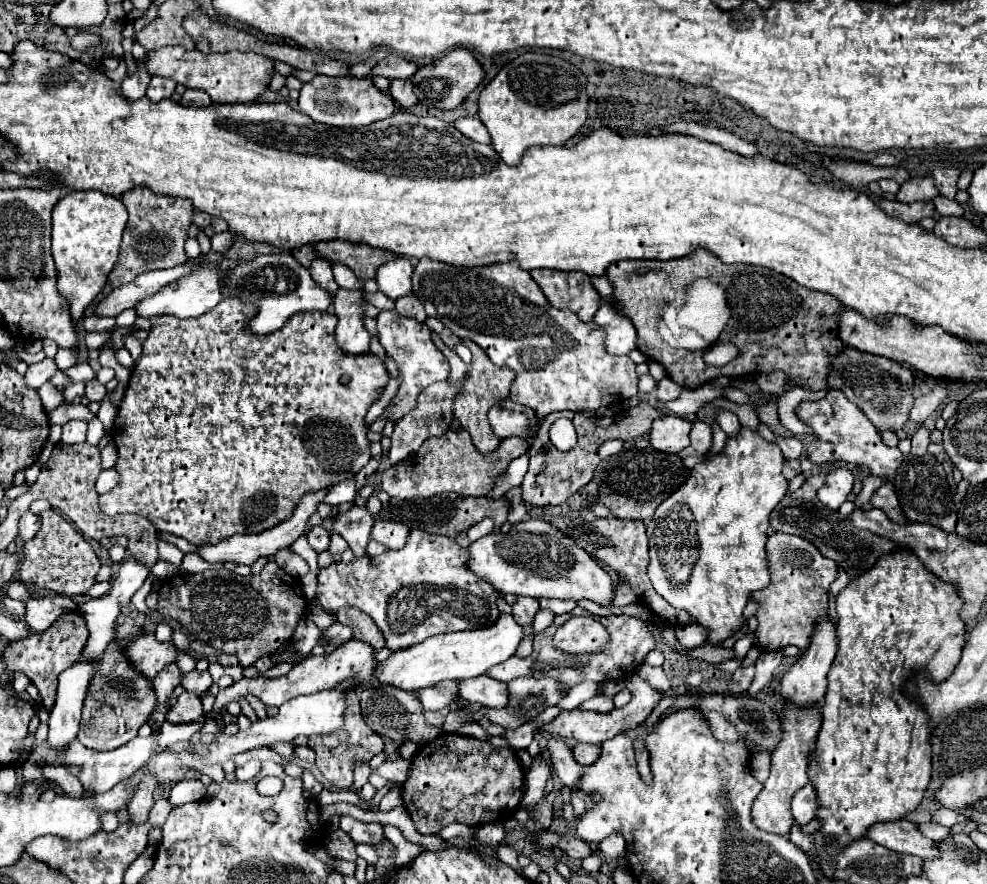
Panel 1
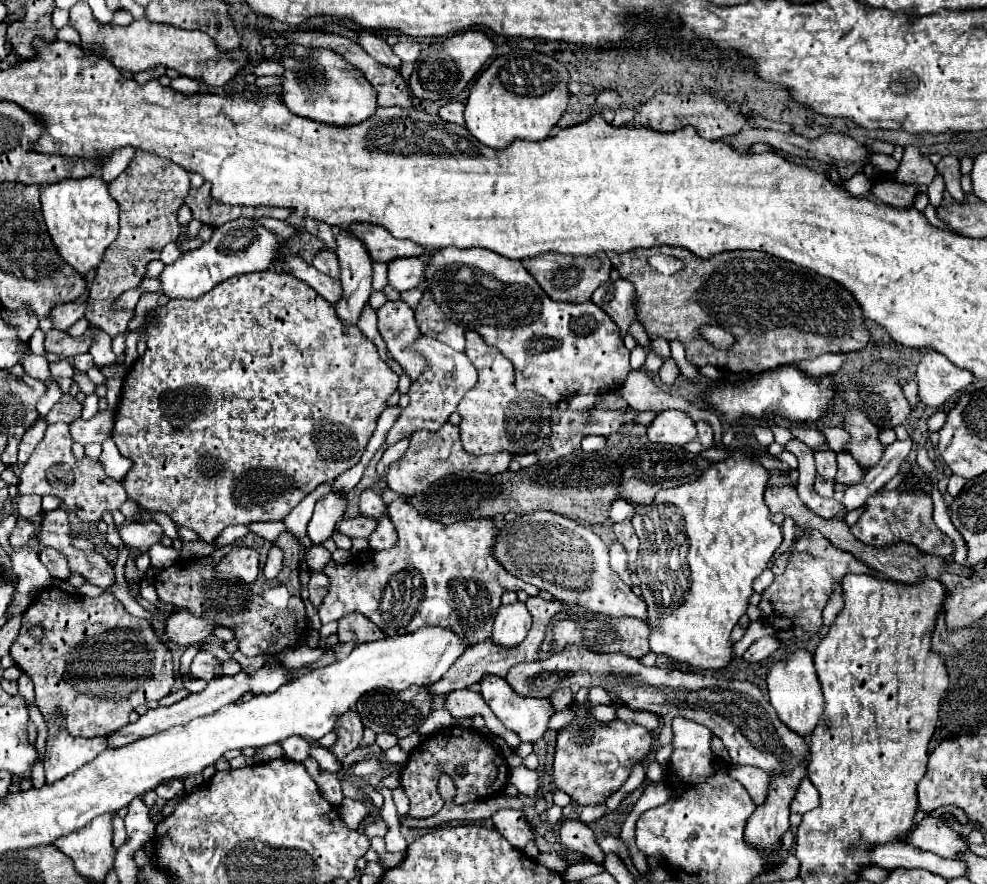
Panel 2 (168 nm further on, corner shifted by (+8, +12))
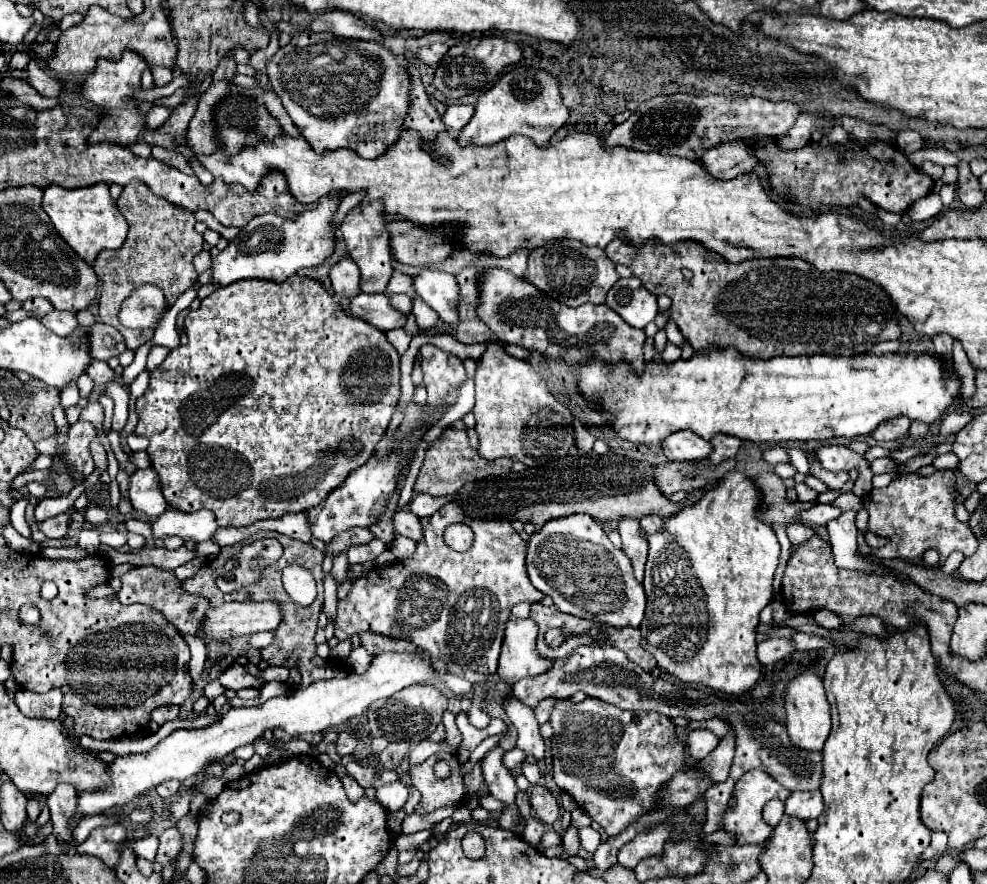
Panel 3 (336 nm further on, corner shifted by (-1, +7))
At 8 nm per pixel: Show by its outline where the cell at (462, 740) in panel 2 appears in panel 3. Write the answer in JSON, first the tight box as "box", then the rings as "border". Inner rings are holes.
{"box":[409,753,469,815],"border":[[[435,753],[425,763],[411,767],[409,773],[411,773],[413,785],[421,793],[421,801],[415,807],[417,815],[427,815],[441,807],[459,805],[465,797],[469,797],[469,791],[463,785],[463,773],[459,765],[461,763],[453,753]],[[439,759],[447,759],[451,763],[449,779],[437,779],[433,775],[433,763]]]}

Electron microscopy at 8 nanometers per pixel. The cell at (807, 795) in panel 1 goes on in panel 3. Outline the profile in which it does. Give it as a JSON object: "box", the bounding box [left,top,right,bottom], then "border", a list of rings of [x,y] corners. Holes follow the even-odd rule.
{"box":[785,791,823,821],"border":[[[795,791],[789,795],[785,801],[785,813],[795,815],[803,821],[807,819],[817,819],[823,813],[823,799],[821,791]]]}

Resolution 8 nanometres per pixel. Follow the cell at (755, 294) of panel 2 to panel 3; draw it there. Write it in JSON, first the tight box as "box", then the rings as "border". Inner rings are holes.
{"box":[605,239,899,359],"border":[[[653,239],[653,241],[647,241],[647,245],[639,251],[635,251],[631,245],[627,247],[627,243],[621,243],[621,241],[611,241],[605,249],[607,257],[613,259],[615,263],[621,263],[621,265],[627,265],[635,277],[641,279],[643,287],[649,289],[653,295],[667,295],[673,299],[673,309],[671,309],[671,319],[677,323],[681,335],[685,337],[685,341],[689,341],[689,345],[695,349],[695,351],[707,351],[707,349],[727,349],[727,347],[735,347],[741,355],[745,357],[753,357],[753,359],[771,359],[771,357],[777,357],[777,355],[787,355],[787,357],[795,357],[795,355],[835,355],[835,357],[853,357],[853,355],[861,355],[865,351],[869,351],[875,343],[881,343],[881,341],[891,341],[891,339],[899,339],[899,325],[895,321],[895,309],[889,301],[889,297],[871,281],[867,279],[861,279],[857,275],[849,275],[849,273],[837,273],[837,271],[831,271],[831,273],[823,273],[819,269],[815,269],[813,265],[809,267],[807,261],[803,259],[783,259],[783,257],[777,257],[777,259],[747,259],[747,261],[741,261],[741,263],[727,263],[723,257],[715,255],[715,253],[709,253],[703,245],[699,243],[693,243],[693,241],[681,241],[681,243],[675,243],[675,245],[663,245],[661,241]],[[681,267],[689,267],[693,269],[693,279],[685,279],[681,275]]]}

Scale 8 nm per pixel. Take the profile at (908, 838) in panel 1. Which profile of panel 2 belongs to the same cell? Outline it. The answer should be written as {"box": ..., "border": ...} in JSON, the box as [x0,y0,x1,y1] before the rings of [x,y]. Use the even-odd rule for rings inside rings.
{"box":[906,816,968,858],"border":[[[926,816],[914,830],[910,830],[906,842],[922,850],[936,852],[944,858],[958,858],[968,850],[968,844],[962,836],[932,816]]]}

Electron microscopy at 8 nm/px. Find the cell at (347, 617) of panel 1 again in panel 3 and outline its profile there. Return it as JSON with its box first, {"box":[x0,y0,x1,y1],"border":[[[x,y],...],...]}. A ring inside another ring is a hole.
{"box":[361,633,415,655],"border":[[[361,633],[361,645],[377,655],[377,653],[383,653],[383,651],[411,651],[415,649],[415,645],[411,641],[403,641],[403,639],[391,639],[391,637],[383,637],[379,633]]]}

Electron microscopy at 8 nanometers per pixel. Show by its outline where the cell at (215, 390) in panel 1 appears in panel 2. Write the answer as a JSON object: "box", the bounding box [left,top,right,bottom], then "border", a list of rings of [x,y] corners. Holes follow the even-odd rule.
{"box":[112,272,398,542],"border":[[[256,272],[232,276],[230,280],[212,288],[198,300],[170,300],[166,306],[156,308],[156,320],[146,332],[146,356],[138,358],[124,378],[122,398],[116,412],[112,438],[122,456],[134,462],[124,478],[128,498],[150,512],[166,512],[178,526],[188,526],[206,542],[232,524],[250,524],[264,520],[284,520],[298,502],[308,496],[318,484],[332,484],[334,478],[360,462],[370,436],[374,434],[376,420],[384,412],[386,402],[398,388],[398,374],[380,358],[376,346],[360,332],[358,326],[346,324],[314,288],[302,284],[296,276],[278,272]]]}

